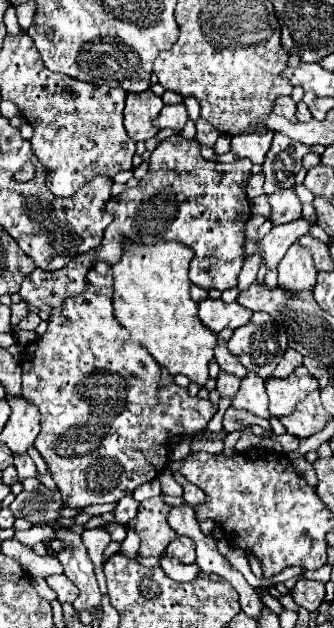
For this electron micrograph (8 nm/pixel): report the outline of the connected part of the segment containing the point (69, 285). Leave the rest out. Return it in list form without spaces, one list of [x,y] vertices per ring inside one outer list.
[[[171,136],[163,140],[151,154],[149,172],[139,182],[137,188],[123,190],[117,198],[117,212],[109,224],[101,248],[95,252],[81,254],[73,258],[65,268],[57,272],[45,272],[37,268],[23,280],[21,300],[29,306],[59,308],[67,296],[85,290],[85,274],[93,262],[115,264],[123,254],[123,236],[129,240],[155,244],[155,242],[181,242],[193,248],[195,258],[191,262],[191,282],[211,290],[227,290],[237,286],[237,276],[243,266],[243,242],[245,242],[245,222],[251,216],[249,198],[243,190],[243,180],[251,172],[251,162],[239,158],[233,164],[219,164],[201,158],[199,144],[195,140],[185,140],[183,136]]]

